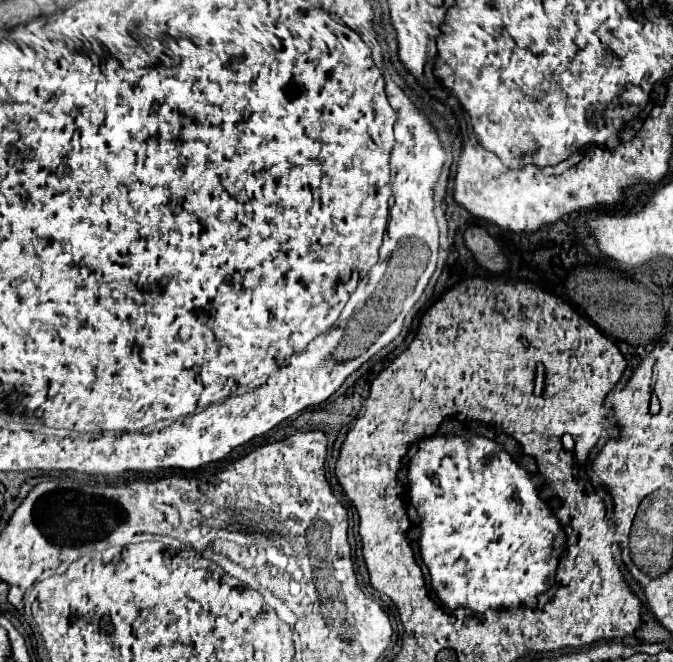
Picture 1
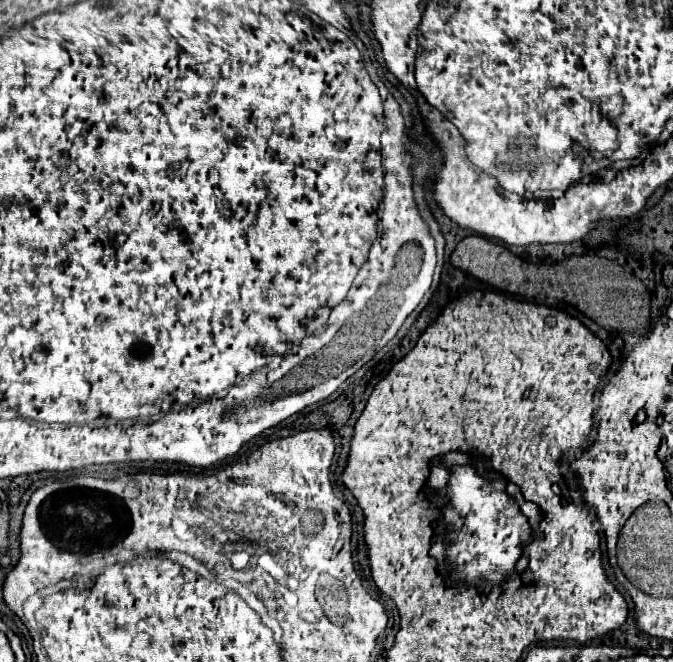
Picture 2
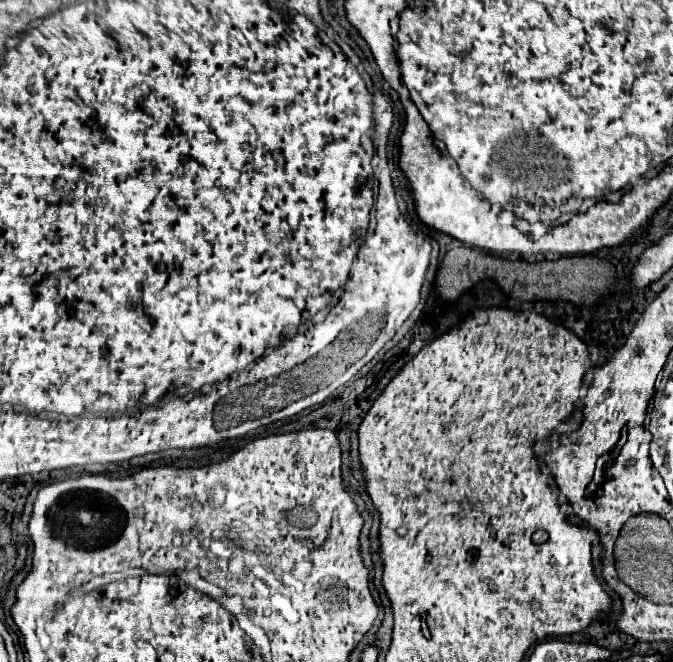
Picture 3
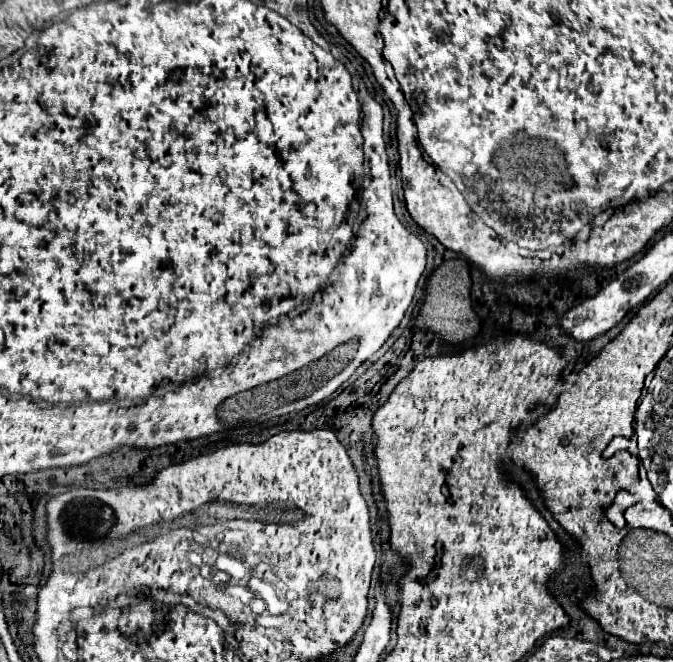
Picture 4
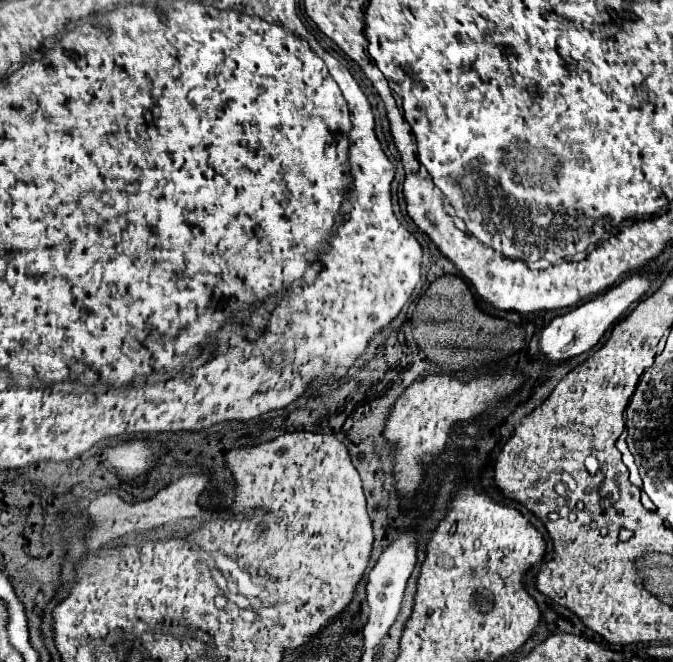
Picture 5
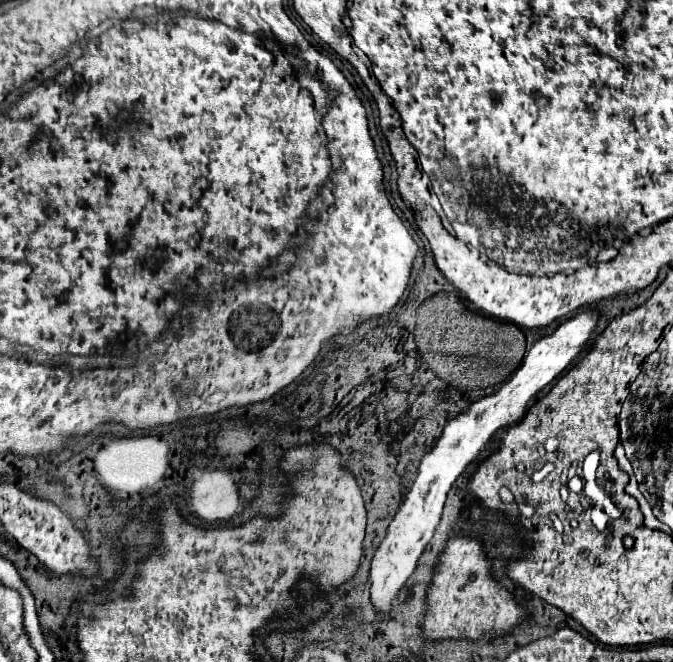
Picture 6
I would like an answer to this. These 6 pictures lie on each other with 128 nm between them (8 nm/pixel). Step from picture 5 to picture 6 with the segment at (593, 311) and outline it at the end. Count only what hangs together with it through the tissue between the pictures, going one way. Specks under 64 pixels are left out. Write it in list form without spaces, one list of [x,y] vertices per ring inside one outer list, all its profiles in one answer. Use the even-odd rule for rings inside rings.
[[[580,312],[570,320],[562,322],[554,334],[544,336],[532,346],[532,350],[524,356],[520,368],[512,374],[512,378],[506,384],[502,384],[498,392],[484,396],[480,400],[474,400],[456,418],[446,422],[446,426],[442,428],[442,436],[436,440],[434,448],[422,458],[418,476],[414,484],[408,488],[406,496],[402,498],[402,504],[388,526],[388,534],[384,536],[384,540],[380,542],[374,554],[372,568],[370,568],[370,582],[372,582],[370,594],[372,594],[374,606],[378,606],[382,614],[390,612],[394,598],[398,596],[404,582],[412,576],[418,558],[422,556],[424,548],[432,540],[434,530],[440,524],[446,494],[454,484],[454,480],[466,470],[470,462],[476,460],[482,446],[490,440],[490,436],[498,428],[504,428],[522,420],[530,398],[534,398],[538,390],[550,384],[584,350],[590,334],[596,328],[596,320],[598,320],[598,314]]]

